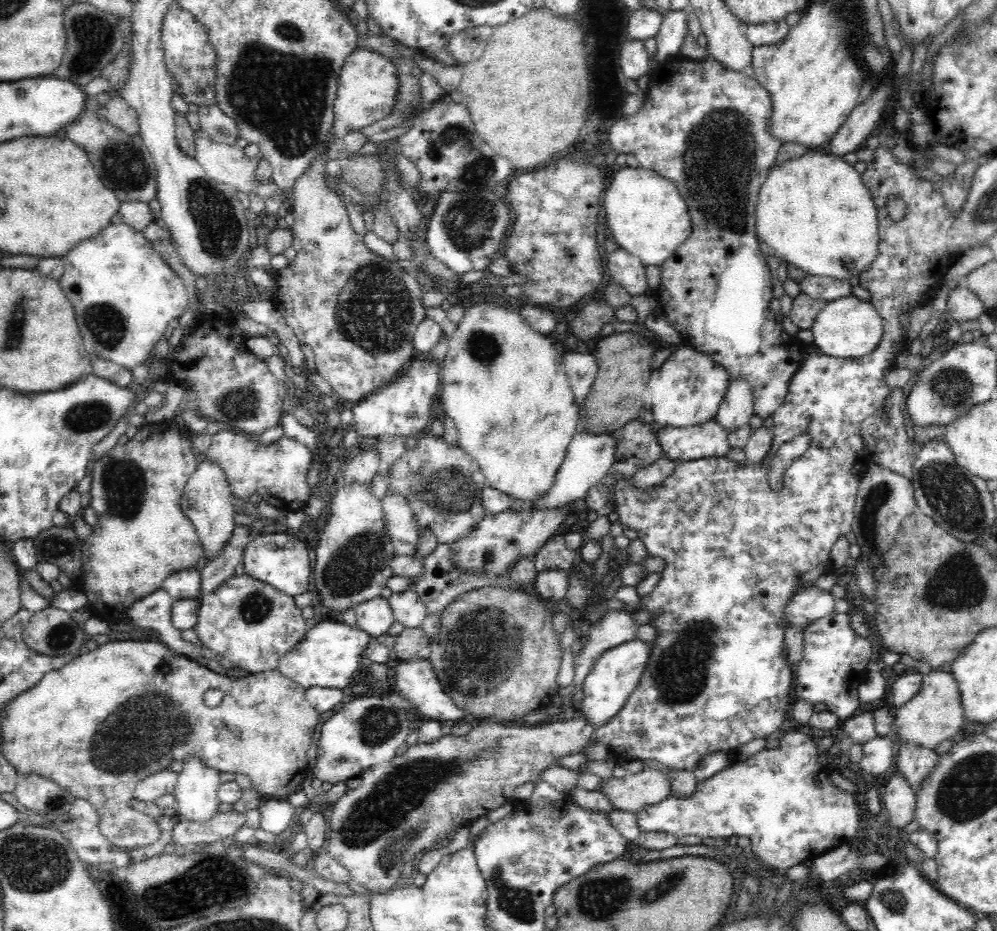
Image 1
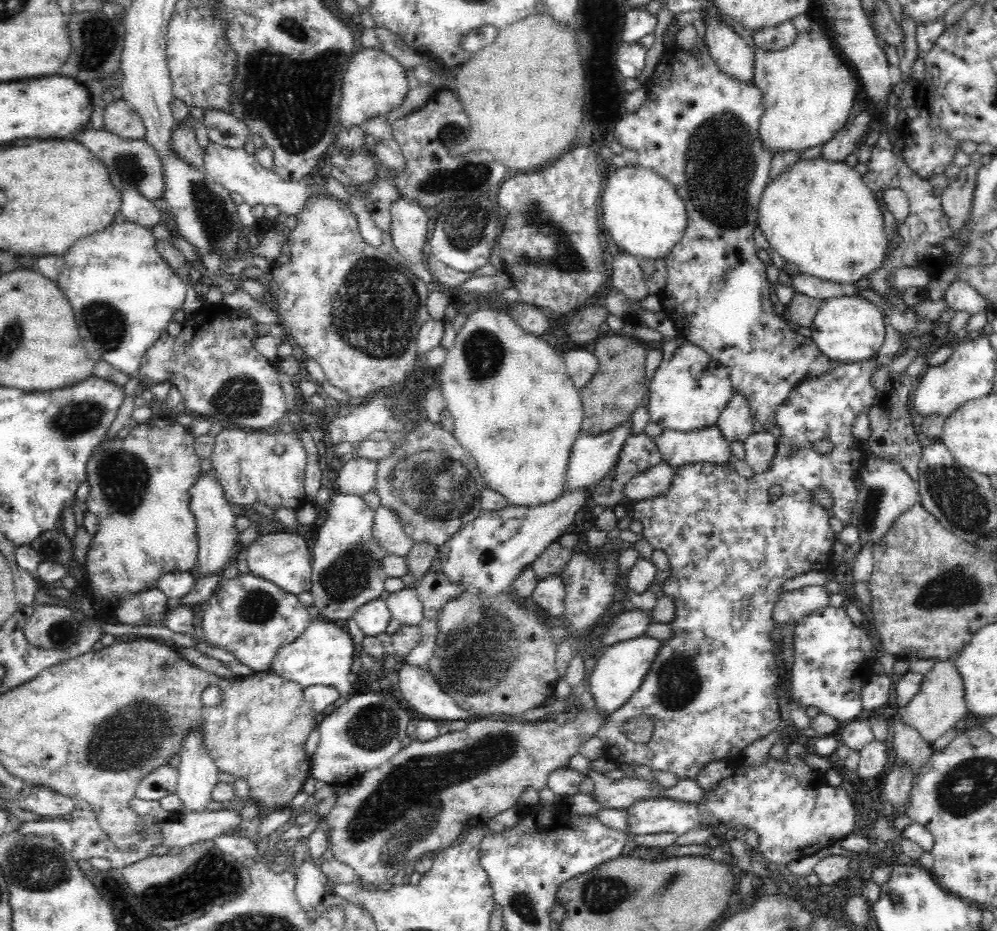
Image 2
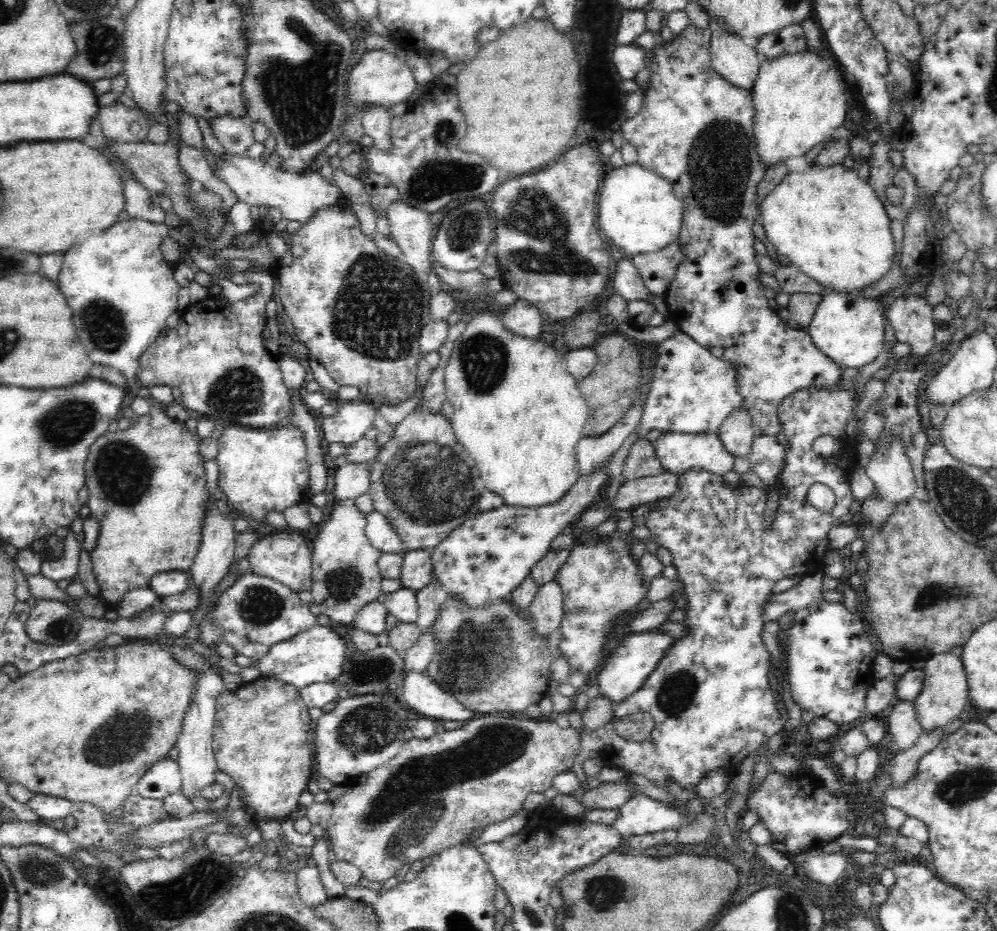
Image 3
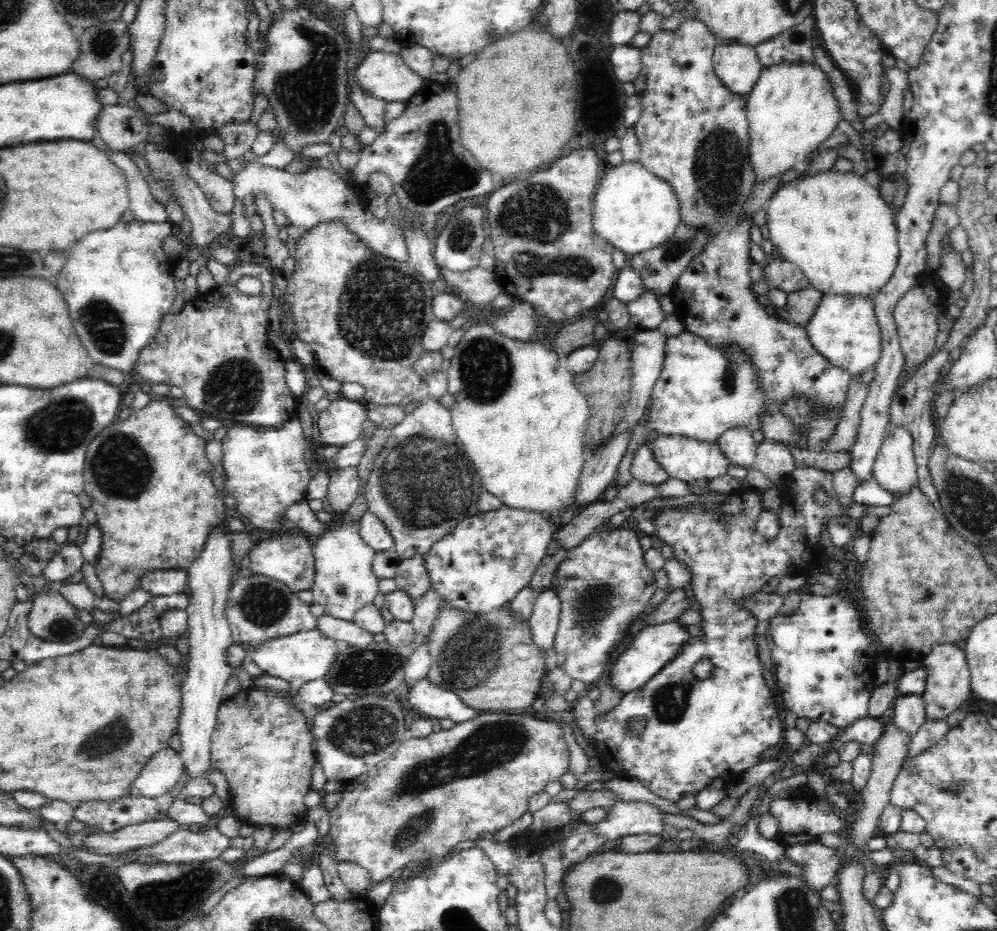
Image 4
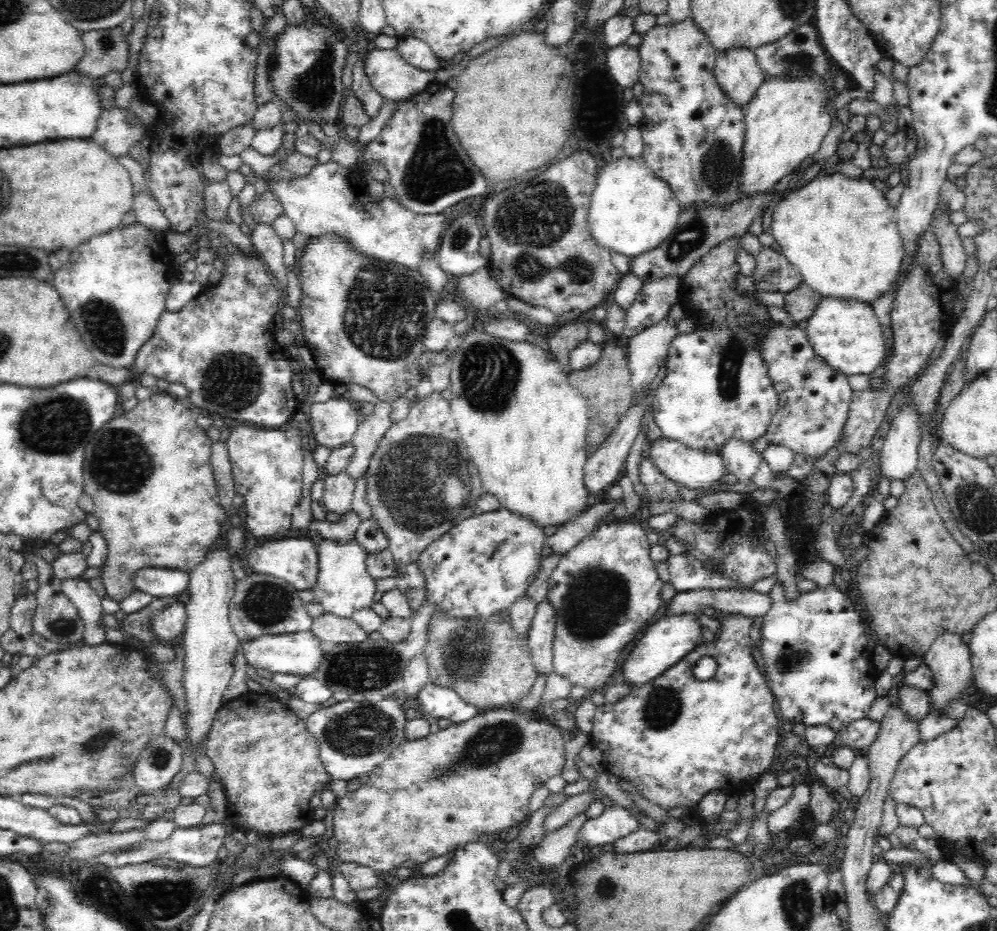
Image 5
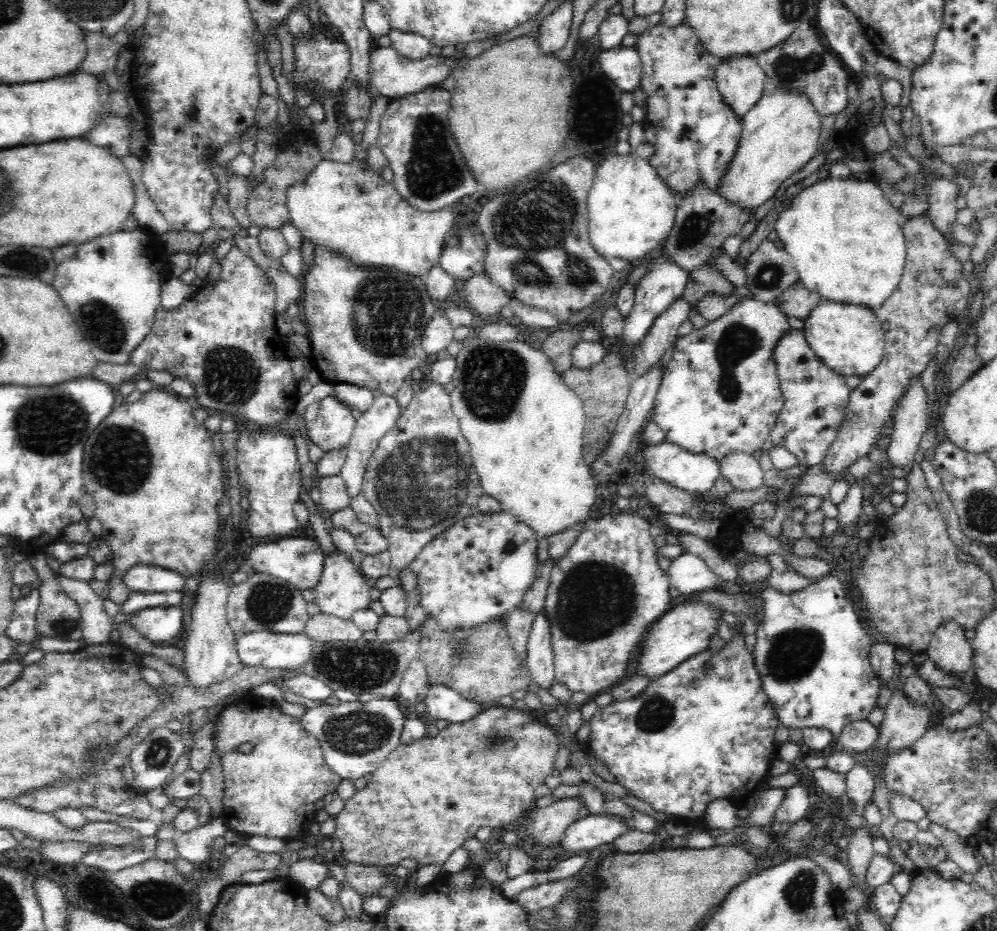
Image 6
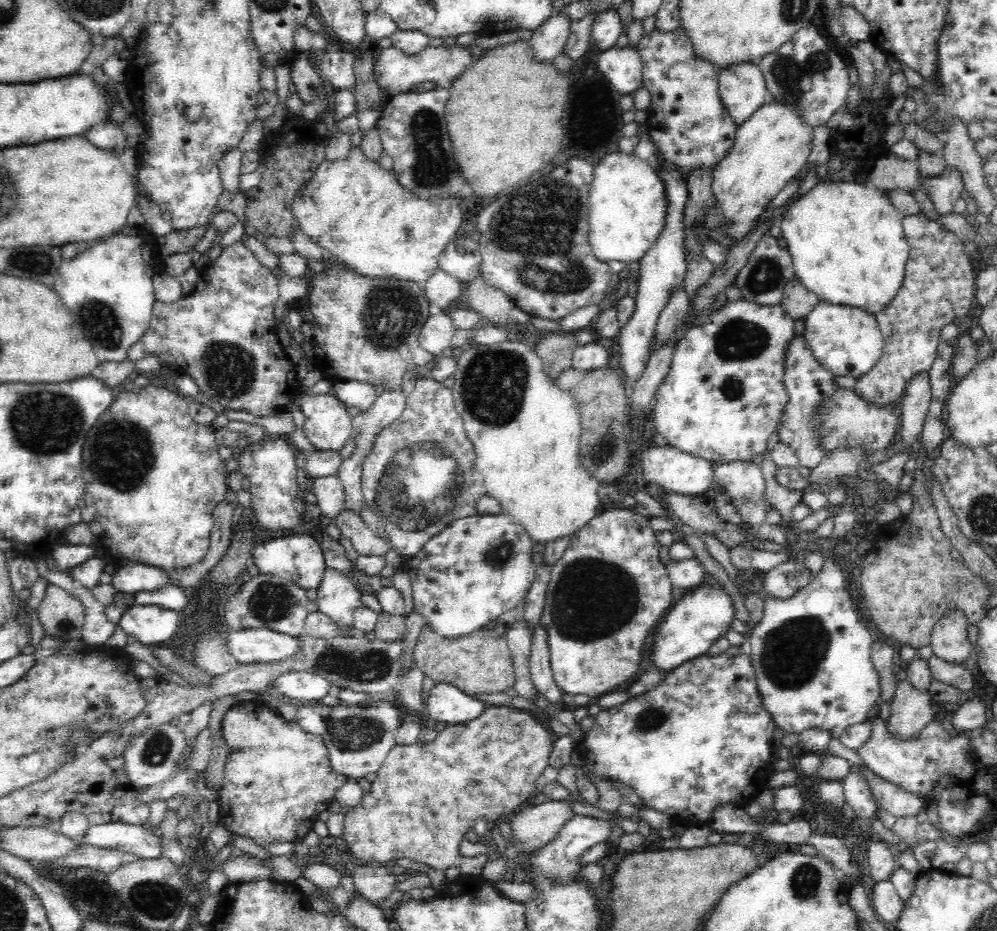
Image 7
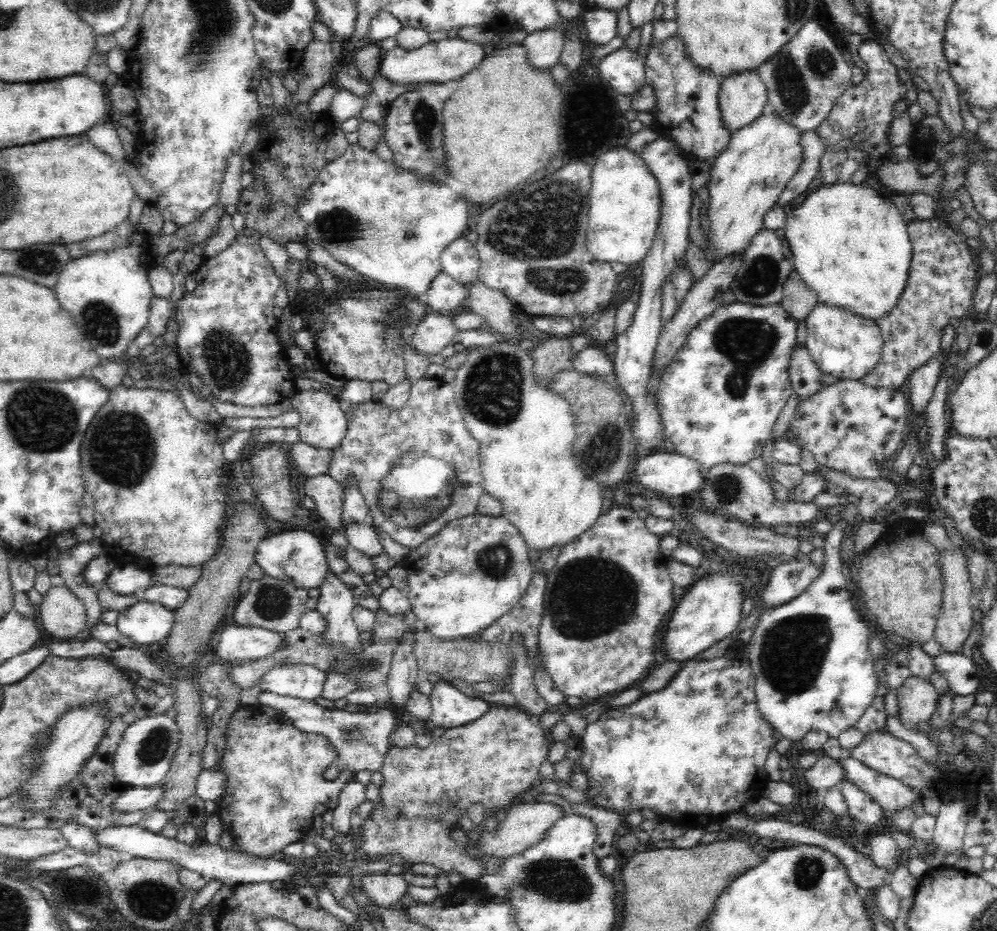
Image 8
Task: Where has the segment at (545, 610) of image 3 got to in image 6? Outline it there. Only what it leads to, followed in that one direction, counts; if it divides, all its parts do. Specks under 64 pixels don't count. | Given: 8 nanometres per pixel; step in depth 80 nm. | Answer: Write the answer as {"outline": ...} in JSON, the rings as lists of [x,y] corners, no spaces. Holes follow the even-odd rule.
{"outline":[[[544,609],[535,616],[526,642],[527,667],[534,683],[547,689],[555,678],[551,626]]]}

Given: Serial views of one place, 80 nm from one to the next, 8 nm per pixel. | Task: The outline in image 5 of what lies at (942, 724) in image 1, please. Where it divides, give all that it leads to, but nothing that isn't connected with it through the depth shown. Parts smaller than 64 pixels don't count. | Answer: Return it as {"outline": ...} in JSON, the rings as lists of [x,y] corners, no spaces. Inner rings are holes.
{"outline":[[[954,634],[937,636],[928,652],[923,656],[923,663],[932,671],[932,688],[928,690],[930,701],[930,712],[944,716],[947,706],[956,699],[960,699],[964,689],[970,684],[973,678],[970,651],[963,637]]]}

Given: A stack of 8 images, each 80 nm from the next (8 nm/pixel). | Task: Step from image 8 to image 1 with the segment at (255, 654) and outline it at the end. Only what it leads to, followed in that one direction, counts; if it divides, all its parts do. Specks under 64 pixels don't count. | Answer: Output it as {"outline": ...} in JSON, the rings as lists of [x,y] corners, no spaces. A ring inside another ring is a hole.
{"outline":[[[321,621],[310,625],[303,639],[288,651],[279,662],[279,671],[302,688],[346,688],[352,673],[364,669],[365,650],[374,636],[364,629],[339,621]]]}

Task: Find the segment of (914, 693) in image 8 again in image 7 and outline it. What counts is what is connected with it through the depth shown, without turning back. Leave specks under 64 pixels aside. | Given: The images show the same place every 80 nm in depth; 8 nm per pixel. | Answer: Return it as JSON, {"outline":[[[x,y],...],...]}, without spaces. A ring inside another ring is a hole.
{"outline":[[[900,681],[891,697],[892,700],[889,702],[890,714],[885,722],[886,731],[890,733],[894,740],[909,743],[923,732],[923,728],[928,723],[934,721],[934,713],[931,707],[934,702],[932,702],[930,695],[928,695],[928,691],[918,691],[918,689],[910,685],[910,681]]]}

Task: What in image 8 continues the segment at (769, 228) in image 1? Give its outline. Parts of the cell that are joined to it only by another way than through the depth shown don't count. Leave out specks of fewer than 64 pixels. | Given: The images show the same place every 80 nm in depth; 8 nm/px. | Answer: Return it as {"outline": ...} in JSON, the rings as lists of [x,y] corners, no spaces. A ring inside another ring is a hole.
{"outline":[[[836,183],[830,186],[818,185],[809,193],[805,194],[804,200],[798,206],[789,206],[783,226],[784,237],[788,240],[790,250],[792,251],[793,270],[802,277],[802,280],[817,294],[820,303],[827,304],[831,307],[845,308],[854,315],[863,316],[865,319],[878,320],[882,319],[885,314],[890,312],[896,306],[896,300],[899,299],[900,293],[903,292],[904,284],[907,283],[908,270],[912,256],[911,240],[906,230],[907,224],[904,223],[902,214],[892,203],[891,199],[883,196],[874,186],[856,185],[850,183]]]}

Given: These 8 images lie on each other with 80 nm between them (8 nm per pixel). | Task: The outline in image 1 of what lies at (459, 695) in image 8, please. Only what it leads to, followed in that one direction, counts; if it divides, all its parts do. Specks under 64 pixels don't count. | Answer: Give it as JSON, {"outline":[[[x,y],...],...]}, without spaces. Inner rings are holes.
{"outline":[[[427,657],[402,661],[395,673],[399,696],[422,716],[432,720],[461,720],[465,712],[443,691],[443,686]]]}

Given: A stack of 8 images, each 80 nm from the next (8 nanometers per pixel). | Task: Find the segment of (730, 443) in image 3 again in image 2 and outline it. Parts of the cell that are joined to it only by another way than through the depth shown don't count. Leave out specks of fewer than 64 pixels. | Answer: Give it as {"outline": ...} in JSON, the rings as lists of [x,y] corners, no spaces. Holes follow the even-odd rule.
{"outline":[[[734,391],[727,407],[716,421],[716,425],[730,443],[734,440],[745,441],[746,437],[752,433],[752,424],[754,424],[754,418],[750,404],[744,396]]]}

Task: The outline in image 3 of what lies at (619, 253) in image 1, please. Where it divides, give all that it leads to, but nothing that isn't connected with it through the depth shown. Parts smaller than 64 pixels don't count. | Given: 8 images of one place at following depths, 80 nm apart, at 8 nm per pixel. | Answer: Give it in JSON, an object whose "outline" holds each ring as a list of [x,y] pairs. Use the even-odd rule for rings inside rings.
{"outline":[[[625,256],[616,262],[616,271],[612,276],[613,292],[632,302],[654,298],[646,288],[641,274],[630,256]]]}

